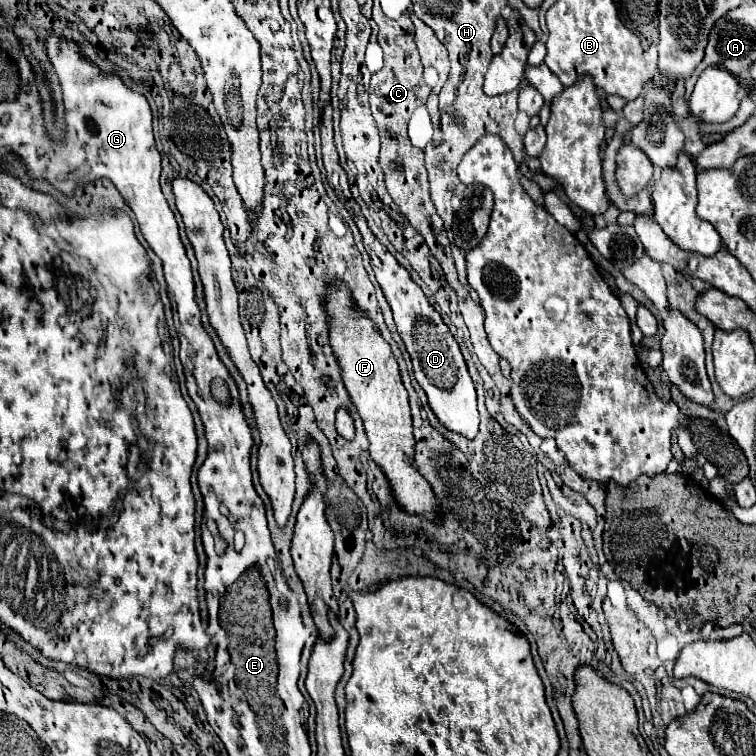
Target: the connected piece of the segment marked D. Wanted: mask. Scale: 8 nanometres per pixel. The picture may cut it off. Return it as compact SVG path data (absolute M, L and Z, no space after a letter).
M366 226L366 234L362 234L362 242L364 242L364 250L370 256L370 264L376 274L376 280L392 308L394 324L400 332L400 338L412 358L414 376L428 396L430 410L434 412L434 416L444 428L472 440L478 434L476 390L454 336L450 334L448 326L442 322L440 314L428 304L422 288L410 278L408 270L400 266L396 258L376 240L376 236L370 232L368 226Z

